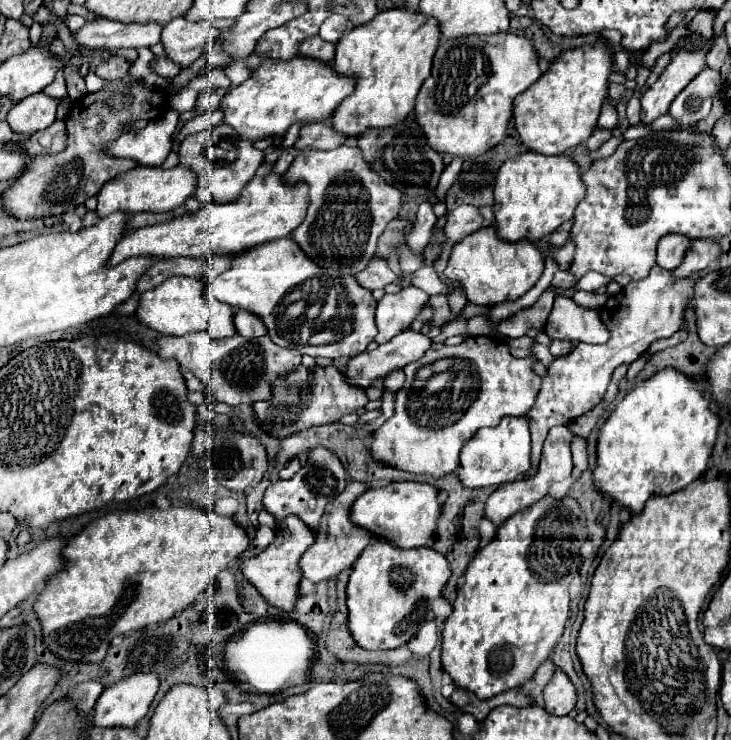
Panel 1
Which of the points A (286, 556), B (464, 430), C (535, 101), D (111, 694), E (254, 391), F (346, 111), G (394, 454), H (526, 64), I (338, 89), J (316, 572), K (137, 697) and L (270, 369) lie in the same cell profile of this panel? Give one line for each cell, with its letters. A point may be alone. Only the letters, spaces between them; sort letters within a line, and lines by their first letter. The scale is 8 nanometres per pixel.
A
B G
C
D K
E L
F
H
I
J

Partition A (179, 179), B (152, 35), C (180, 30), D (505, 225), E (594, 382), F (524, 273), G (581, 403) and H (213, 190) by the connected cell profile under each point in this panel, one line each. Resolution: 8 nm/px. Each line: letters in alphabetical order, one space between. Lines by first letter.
A
B
C
D
E G
F
H

